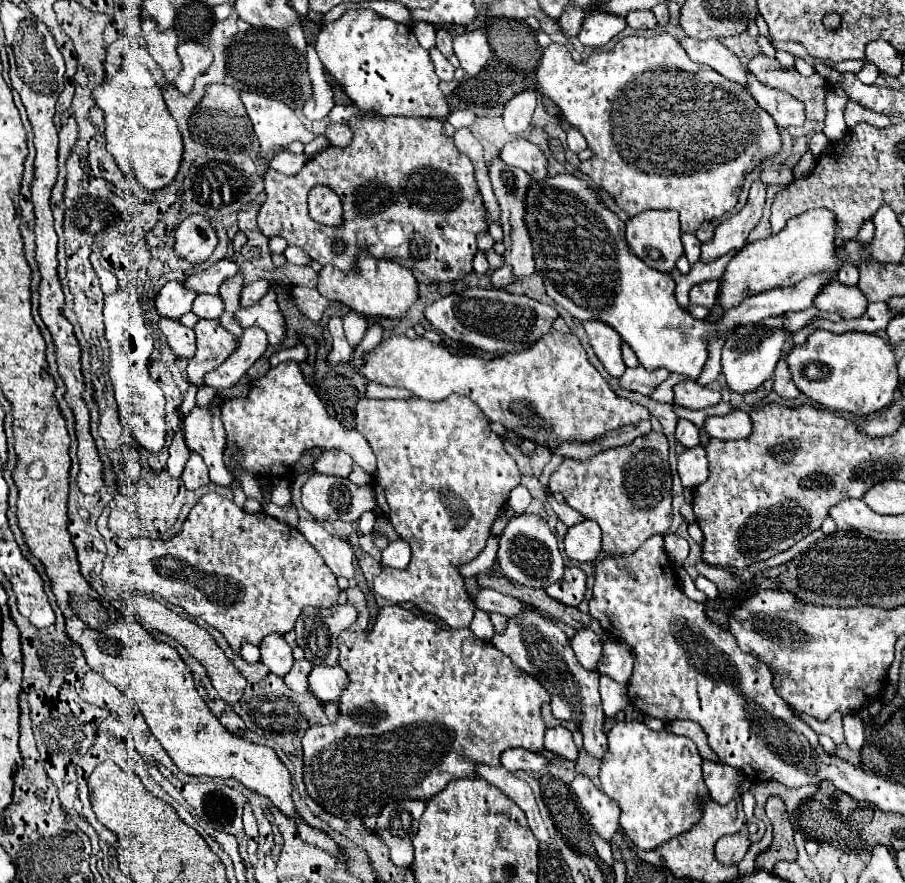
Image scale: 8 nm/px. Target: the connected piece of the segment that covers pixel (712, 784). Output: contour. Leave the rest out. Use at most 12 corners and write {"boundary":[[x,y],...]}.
{"boundary":[[704,761],[710,797],[726,805],[750,789],[730,765]]}

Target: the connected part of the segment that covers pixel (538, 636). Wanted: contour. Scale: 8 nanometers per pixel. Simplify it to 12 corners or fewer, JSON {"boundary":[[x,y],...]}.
{"boundary":[[524,607],[490,643],[538,679],[558,719],[580,723],[602,759],[596,669],[584,669],[566,633]]}

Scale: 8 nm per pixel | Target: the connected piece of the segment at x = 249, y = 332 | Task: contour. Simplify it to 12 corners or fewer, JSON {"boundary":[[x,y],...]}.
{"boundary":[[244,329],[236,351],[206,373],[216,391],[236,385],[264,354],[266,333]]}

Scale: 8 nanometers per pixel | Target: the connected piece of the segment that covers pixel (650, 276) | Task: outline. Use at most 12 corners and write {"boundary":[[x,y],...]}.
{"boundary":[[574,175],[528,189],[556,305],[618,331],[644,369],[698,379],[708,341],[812,307],[838,269],[682,309],[624,223]]}

